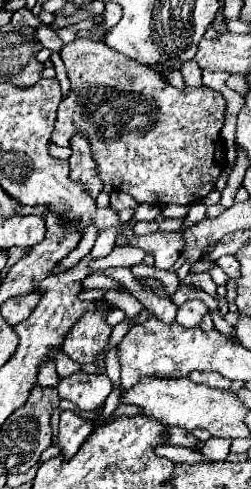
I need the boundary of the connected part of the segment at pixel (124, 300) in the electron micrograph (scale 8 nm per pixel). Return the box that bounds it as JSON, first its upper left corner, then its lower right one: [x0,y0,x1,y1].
[104,291,142,317]

